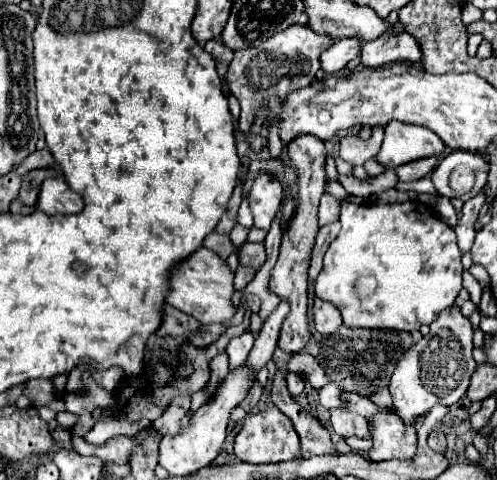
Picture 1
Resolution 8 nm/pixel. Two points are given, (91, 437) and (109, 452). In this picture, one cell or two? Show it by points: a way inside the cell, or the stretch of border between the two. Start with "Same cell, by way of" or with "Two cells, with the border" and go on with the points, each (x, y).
Two cells, with the border (82, 436), (87, 443), (102, 445), (105, 441), (119, 435), (136, 435), (136, 432), (151, 424)

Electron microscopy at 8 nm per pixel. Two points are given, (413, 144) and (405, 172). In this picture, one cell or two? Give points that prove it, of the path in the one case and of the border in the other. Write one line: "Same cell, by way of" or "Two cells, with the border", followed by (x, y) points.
Two cells, with the border (395, 169), (405, 163), (410, 163), (423, 157), (430, 157), (431, 155), (439, 157)

